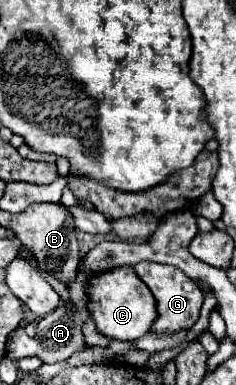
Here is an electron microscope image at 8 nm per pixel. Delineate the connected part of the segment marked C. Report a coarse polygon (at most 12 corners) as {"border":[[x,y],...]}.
{"border":[[133,267],[87,281],[97,331],[133,341],[149,333],[155,299]]}

